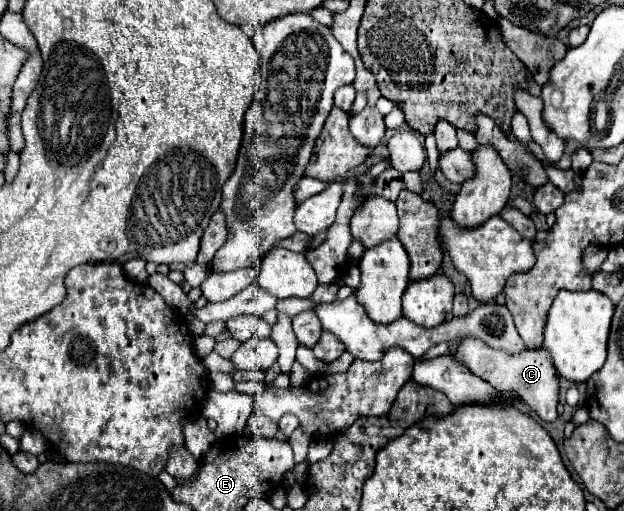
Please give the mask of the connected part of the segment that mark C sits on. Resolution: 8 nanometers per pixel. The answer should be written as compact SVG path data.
M464 338L454 346L450 354L456 358L456 362L472 370L472 374L486 380L494 388L512 392L544 422L554 422L558 418L558 376L556 376L556 368L552 366L552 358L548 358L548 352L544 348L524 350L520 354L508 354L508 352L492 350L478 338Z

